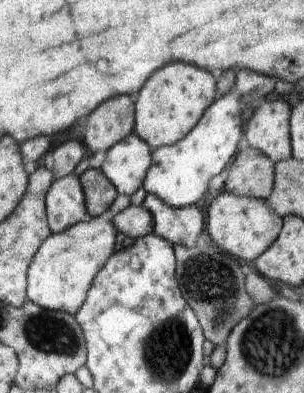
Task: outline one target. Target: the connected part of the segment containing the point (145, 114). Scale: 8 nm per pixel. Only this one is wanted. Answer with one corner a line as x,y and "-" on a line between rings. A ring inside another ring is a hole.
173,62
149,76
134,103
134,133
151,148
182,140
197,125
205,110
217,99
215,80
209,72
183,62

